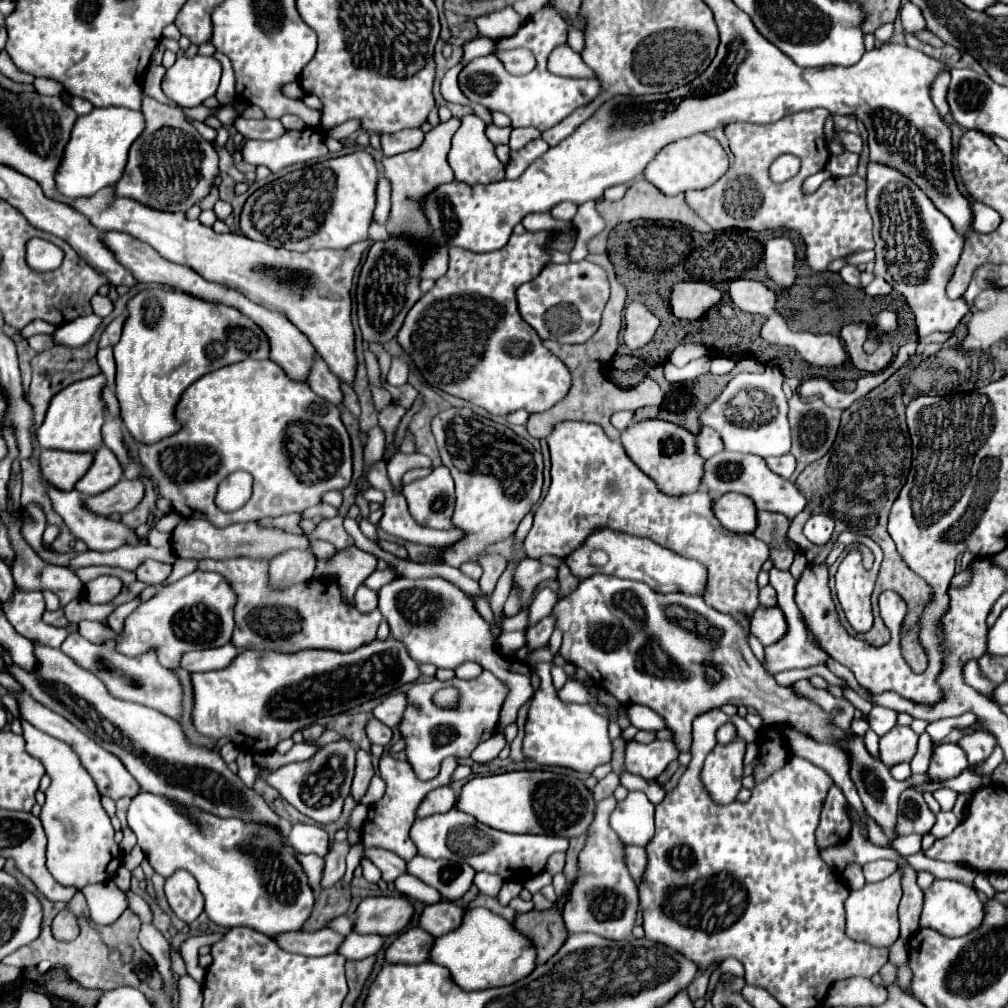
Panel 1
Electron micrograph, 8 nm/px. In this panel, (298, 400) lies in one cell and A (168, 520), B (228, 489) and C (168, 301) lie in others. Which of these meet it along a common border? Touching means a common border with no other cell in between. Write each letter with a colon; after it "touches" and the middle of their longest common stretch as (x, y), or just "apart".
A: touches (177, 511)
B: touches (248, 498)
C: touches (188, 387)

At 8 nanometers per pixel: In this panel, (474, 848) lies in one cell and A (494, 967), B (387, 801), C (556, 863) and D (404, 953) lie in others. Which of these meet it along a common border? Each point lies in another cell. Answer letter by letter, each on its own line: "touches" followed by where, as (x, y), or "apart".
A: apart
B: touches (410, 837)
C: touches (549, 857)
D: apart

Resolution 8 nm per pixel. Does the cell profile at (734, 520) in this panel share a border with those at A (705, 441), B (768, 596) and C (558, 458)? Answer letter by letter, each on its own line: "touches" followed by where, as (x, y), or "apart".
A: apart
B: apart
C: touches (723, 525)

